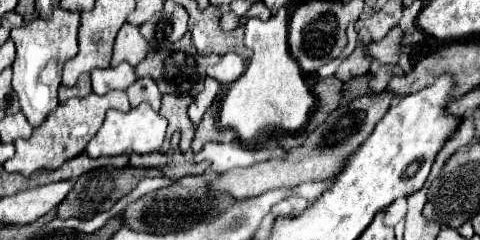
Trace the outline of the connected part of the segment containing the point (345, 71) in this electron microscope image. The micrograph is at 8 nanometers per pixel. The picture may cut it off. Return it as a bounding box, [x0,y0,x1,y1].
[336,29,372,81]

